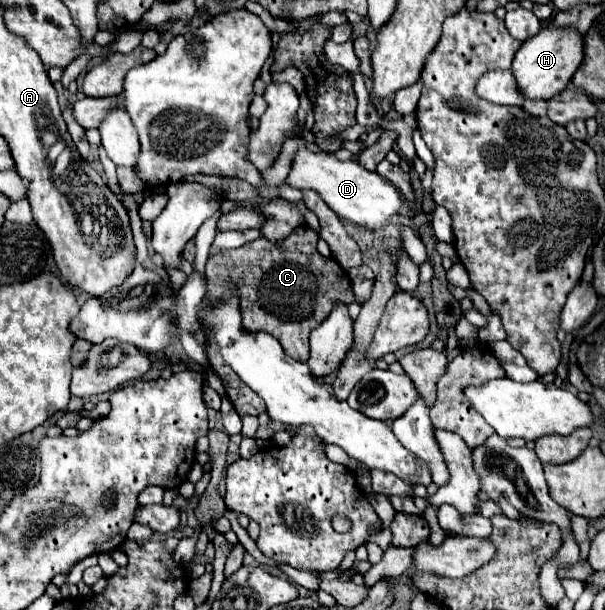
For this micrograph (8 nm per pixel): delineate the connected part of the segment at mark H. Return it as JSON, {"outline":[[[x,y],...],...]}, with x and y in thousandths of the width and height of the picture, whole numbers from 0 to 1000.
{"outline":[[[898,41],[894,51],[881,57],[881,64],[871,64],[858,77],[845,110],[868,162],[884,162],[884,166],[911,162],[914,156],[931,149],[964,100],[967,90],[964,77],[967,77],[967,61],[957,51],[927,51],[924,44],[911,48],[907,41],[904,44]]]}

